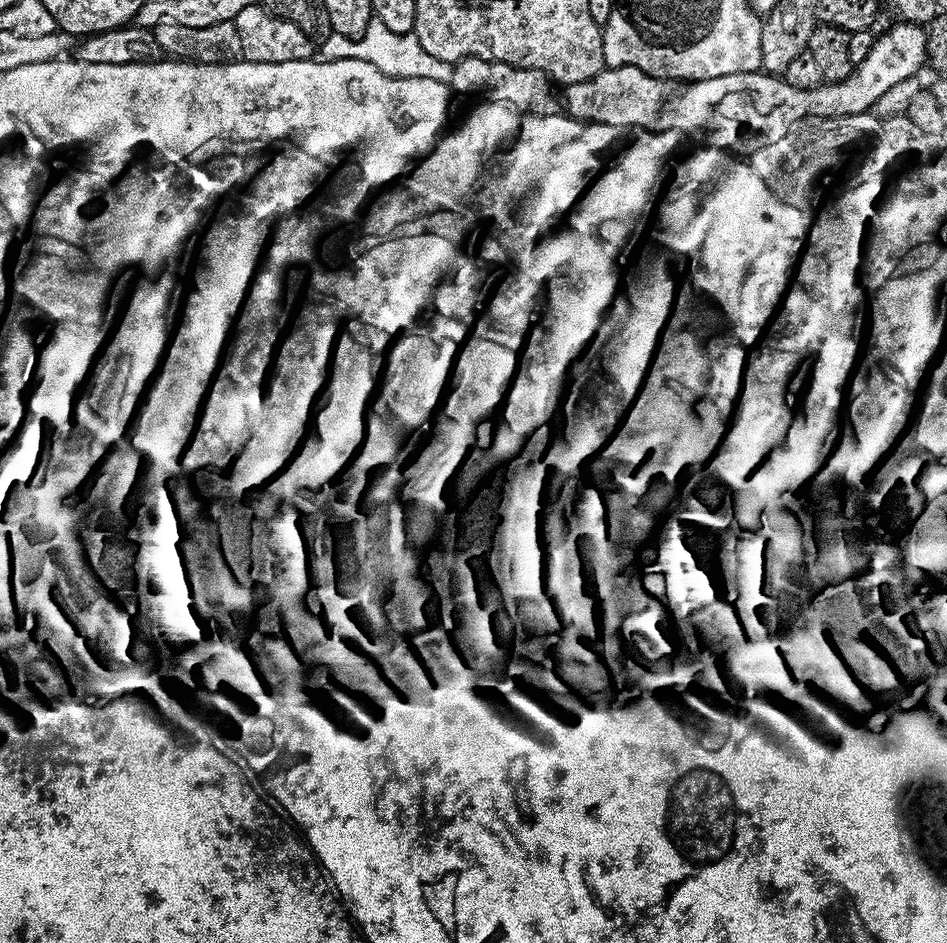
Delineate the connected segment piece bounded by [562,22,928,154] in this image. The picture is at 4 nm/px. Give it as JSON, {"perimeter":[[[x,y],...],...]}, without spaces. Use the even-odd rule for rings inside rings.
{"perimeter":[[[896,22],[896,25],[894,25],[893,28],[886,29],[885,32],[881,34],[881,36],[877,35],[875,39],[873,39],[872,45],[870,46],[870,54],[866,54],[866,58],[862,58],[862,62],[858,65],[855,65],[852,75],[849,76],[847,80],[833,80],[831,82],[821,82],[819,85],[817,85],[816,88],[799,88],[798,86],[788,85],[787,82],[785,82],[784,79],[781,78],[779,75],[769,74],[763,70],[759,72],[743,72],[742,74],[726,74],[722,78],[706,78],[705,80],[689,80],[685,82],[682,80],[667,80],[666,78],[654,78],[650,74],[646,74],[645,72],[643,72],[642,70],[638,70],[634,66],[618,66],[617,68],[605,67],[604,71],[599,72],[597,76],[595,76],[594,78],[590,78],[586,82],[578,82],[577,84],[567,85],[567,88],[563,91],[562,94],[562,104],[563,107],[566,109],[567,115],[573,116],[575,120],[582,120],[587,118],[589,121],[592,122],[599,122],[601,124],[612,124],[618,130],[628,130],[633,128],[636,130],[659,130],[661,132],[678,132],[683,134],[685,137],[696,135],[701,136],[701,138],[704,139],[701,141],[703,141],[703,143],[707,145],[707,147],[709,148],[721,148],[722,151],[730,152],[733,154],[748,154],[744,152],[757,152],[757,154],[760,154],[763,153],[764,148],[766,146],[774,146],[774,142],[778,142],[778,138],[784,137],[785,134],[788,133],[788,131],[791,130],[791,128],[793,128],[798,121],[800,121],[802,118],[806,118],[807,116],[849,116],[850,114],[862,114],[863,112],[868,112],[869,110],[875,109],[876,103],[878,102],[878,98],[882,98],[882,94],[886,94],[886,90],[890,90],[890,86],[894,86],[895,84],[897,84],[897,82],[902,82],[902,78],[910,78],[911,76],[916,76],[917,73],[919,73],[919,68],[921,67],[923,69],[925,67],[926,57],[928,55],[928,51],[926,50],[927,37],[927,31],[925,31],[925,29],[921,27],[921,25],[919,24],[912,24],[909,22]]]}

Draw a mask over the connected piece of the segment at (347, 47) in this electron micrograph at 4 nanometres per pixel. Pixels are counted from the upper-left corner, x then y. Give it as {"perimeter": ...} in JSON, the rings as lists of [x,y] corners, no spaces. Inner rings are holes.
{"perimeter":[[[375,18],[370,22],[366,34],[362,34],[356,40],[333,31],[326,39],[319,41],[318,52],[325,60],[370,62],[370,66],[378,66],[382,74],[394,78],[430,78],[434,82],[446,85],[451,85],[452,82],[452,65],[442,62],[442,58],[434,58],[434,54],[428,53],[422,42],[418,42],[416,35],[394,34],[394,30],[386,30],[386,26],[382,26],[382,22]]]}

